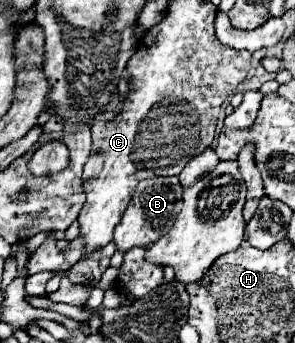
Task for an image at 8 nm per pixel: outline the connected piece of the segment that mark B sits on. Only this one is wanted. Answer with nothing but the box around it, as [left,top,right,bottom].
[114,177,182,253]

